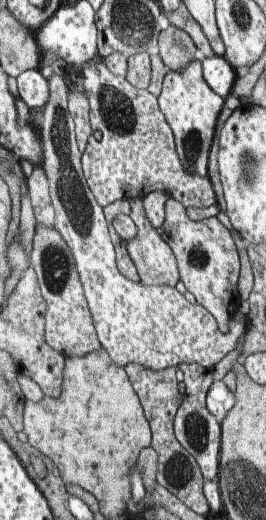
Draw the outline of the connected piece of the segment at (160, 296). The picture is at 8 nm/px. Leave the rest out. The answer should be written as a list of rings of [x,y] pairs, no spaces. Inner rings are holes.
[[[53,74],[48,79],[49,101],[43,105],[43,117],[38,126],[42,146],[42,167],[47,176],[55,211],[54,227],[73,255],[77,275],[102,348],[107,351],[111,361],[119,367],[125,368],[129,363],[137,363],[147,369],[161,371],[169,367],[177,367],[181,363],[195,363],[212,370],[221,359],[235,349],[241,337],[246,335],[244,319],[238,315],[236,319],[229,319],[229,323],[221,328],[206,308],[201,307],[199,303],[189,303],[177,289],[169,286],[146,285],[140,281],[127,279],[119,272],[103,208],[95,199],[82,171],[82,152],[78,149],[74,121],[68,111],[70,91],[64,78]]]

